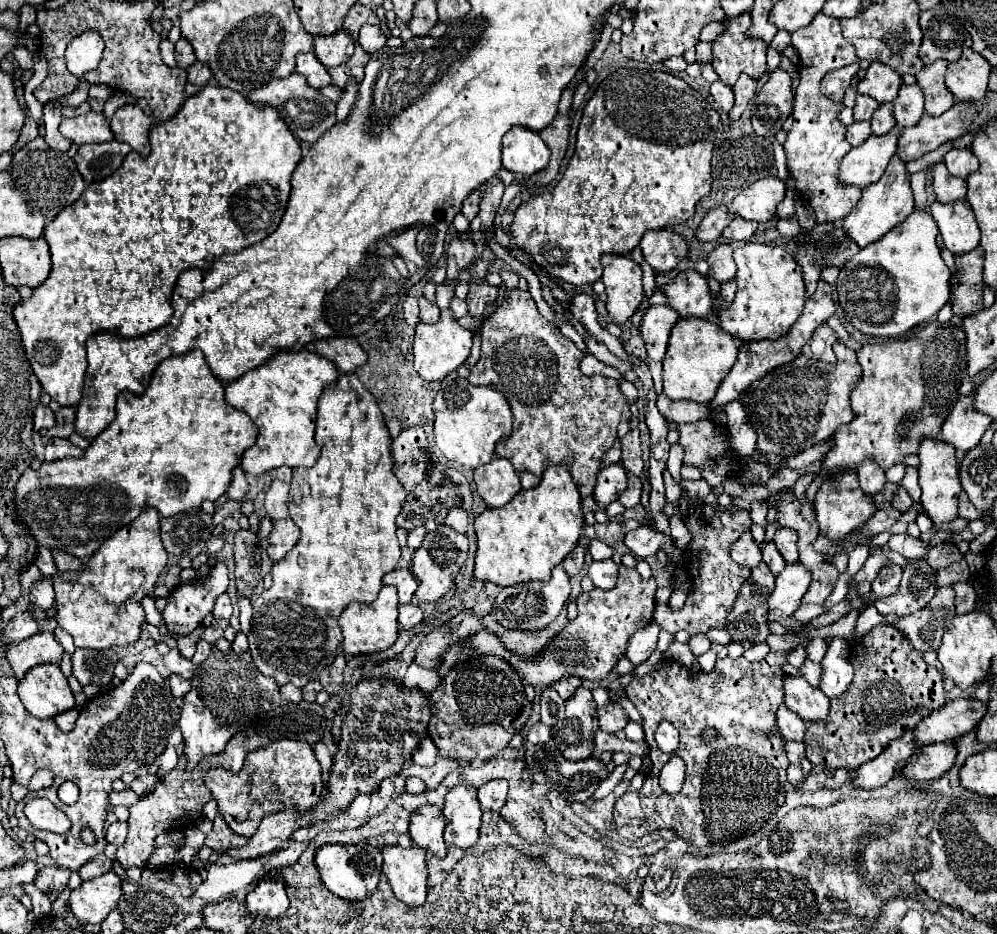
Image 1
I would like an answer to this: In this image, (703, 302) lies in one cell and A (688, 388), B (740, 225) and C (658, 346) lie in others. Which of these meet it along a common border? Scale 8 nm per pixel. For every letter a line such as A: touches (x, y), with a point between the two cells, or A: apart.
A: touches (693, 315)
B: apart
C: touches (674, 310)

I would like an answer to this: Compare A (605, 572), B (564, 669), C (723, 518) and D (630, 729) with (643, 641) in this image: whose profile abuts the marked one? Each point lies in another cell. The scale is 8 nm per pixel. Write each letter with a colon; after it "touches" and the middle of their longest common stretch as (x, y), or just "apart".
A: apart
B: touches (633, 634)
C: touches (657, 624)
D: apart

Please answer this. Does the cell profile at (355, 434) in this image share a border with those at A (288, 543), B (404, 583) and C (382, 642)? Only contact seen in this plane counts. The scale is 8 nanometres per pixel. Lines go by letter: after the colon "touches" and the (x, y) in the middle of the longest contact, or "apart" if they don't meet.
A: touches (297, 540)
B: touches (386, 573)
C: touches (347, 606)

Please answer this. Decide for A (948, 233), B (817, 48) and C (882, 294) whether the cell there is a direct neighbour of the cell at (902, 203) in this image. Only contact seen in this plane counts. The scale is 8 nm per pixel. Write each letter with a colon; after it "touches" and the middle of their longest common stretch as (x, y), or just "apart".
A: apart
B: touches (853, 206)
C: touches (889, 230)

